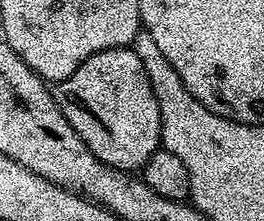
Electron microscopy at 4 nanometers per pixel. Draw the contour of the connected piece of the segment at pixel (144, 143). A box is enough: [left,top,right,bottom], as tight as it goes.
[52,46,162,172]

